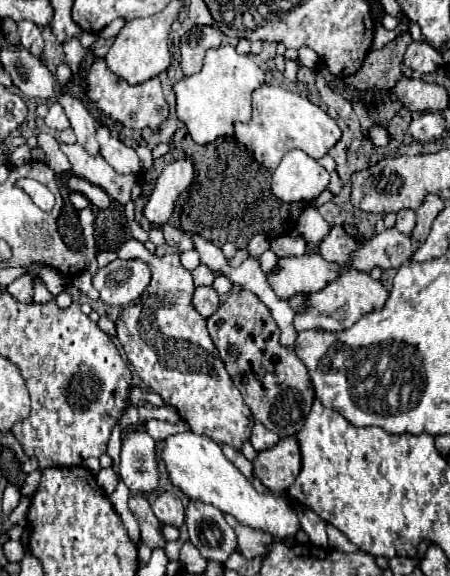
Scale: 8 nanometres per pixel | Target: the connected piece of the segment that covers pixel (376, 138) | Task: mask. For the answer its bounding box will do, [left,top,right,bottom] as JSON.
[367,126,389,146]

